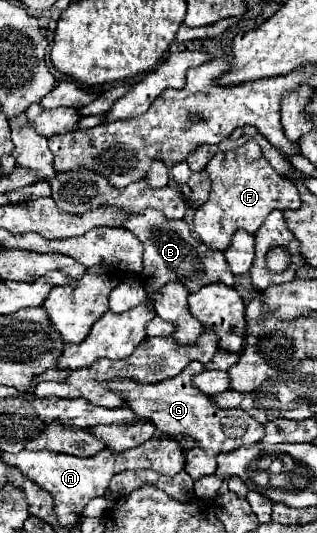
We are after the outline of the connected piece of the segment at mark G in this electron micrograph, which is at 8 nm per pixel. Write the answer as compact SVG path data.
M193 361L181 371L181 375L173 379L165 379L161 383L139 383L137 379L109 379L107 387L123 397L123 401L143 419L151 419L155 427L171 437L191 437L197 447L185 449L185 471L197 479L201 475L211 475L217 469L217 455L243 447L253 445L263 437L263 425L259 425L249 413L241 409L221 411L211 401L209 395L197 391L191 383L195 373L201 373L205 365Z

